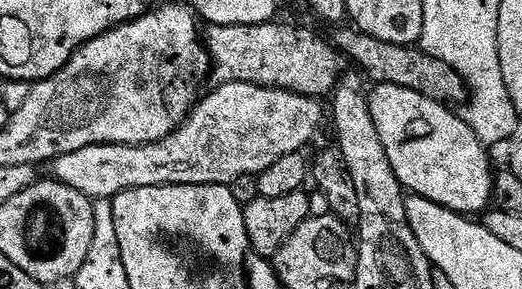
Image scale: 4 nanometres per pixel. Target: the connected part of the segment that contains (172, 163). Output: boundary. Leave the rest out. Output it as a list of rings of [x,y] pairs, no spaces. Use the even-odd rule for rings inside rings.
[[[224,82],[214,87],[216,90],[212,94],[204,93],[199,101],[195,104],[195,109],[188,114],[183,125],[178,126],[169,136],[165,136],[156,142],[150,142],[144,146],[114,146],[113,144],[97,144],[89,148],[77,148],[77,152],[69,152],[56,158],[50,163],[49,170],[52,170],[54,181],[65,184],[69,188],[73,188],[77,192],[81,192],[89,199],[110,198],[113,199],[121,192],[132,190],[133,188],[153,188],[154,186],[227,186],[233,180],[237,180],[237,176],[249,176],[250,174],[259,175],[265,172],[265,168],[269,168],[269,164],[274,164],[277,160],[281,160],[281,156],[289,156],[290,154],[298,154],[311,142],[311,137],[319,130],[323,118],[325,122],[325,106],[318,98],[310,98],[304,94],[294,94],[288,90],[278,90],[277,88],[265,88],[257,84],[241,84],[240,82]]]

